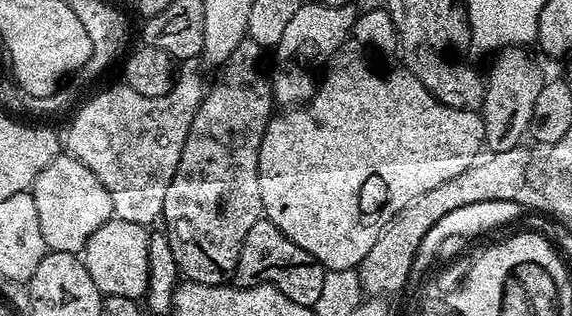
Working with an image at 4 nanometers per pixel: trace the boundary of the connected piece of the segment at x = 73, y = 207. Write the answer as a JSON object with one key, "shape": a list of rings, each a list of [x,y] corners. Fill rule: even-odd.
{"shape":[[[59,153],[38,174],[32,194],[36,201],[36,213],[40,217],[40,233],[44,233],[44,241],[50,251],[63,251],[69,255],[78,255],[84,249],[88,237],[92,237],[92,233],[96,233],[96,229],[100,229],[100,225],[115,218],[112,197],[100,181],[100,177],[96,177],[96,173],[92,173],[92,169],[88,169],[88,165],[84,165],[69,153]]]}

